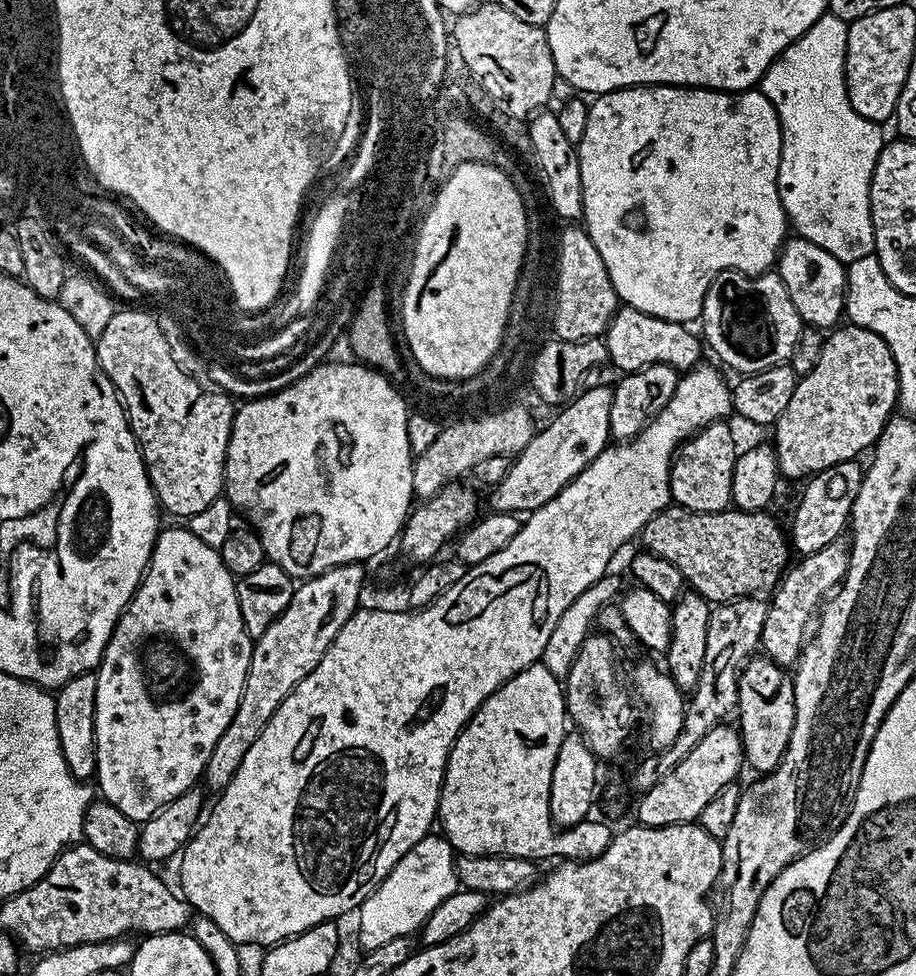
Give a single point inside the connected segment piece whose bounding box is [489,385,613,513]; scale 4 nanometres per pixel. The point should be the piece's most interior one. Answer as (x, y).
(576, 435)

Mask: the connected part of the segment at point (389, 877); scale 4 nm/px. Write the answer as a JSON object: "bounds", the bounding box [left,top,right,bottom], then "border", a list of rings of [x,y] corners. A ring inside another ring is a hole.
{"bounds":[360,834,457,950],"border":[[[443,834],[424,836],[422,842],[415,844],[413,848],[406,850],[406,854],[402,854],[402,858],[398,858],[394,870],[386,874],[383,882],[360,905],[362,912],[360,947],[371,950],[382,946],[382,942],[390,942],[390,938],[412,936],[415,928],[416,931],[423,929],[426,918],[430,918],[430,914],[434,914],[434,910],[438,910],[438,906],[442,906],[442,902],[446,902],[446,898],[450,898],[450,894],[454,894],[457,890],[456,856],[452,843]]]}

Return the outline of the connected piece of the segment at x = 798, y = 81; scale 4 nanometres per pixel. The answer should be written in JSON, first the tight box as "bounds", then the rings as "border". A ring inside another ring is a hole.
{"bounds":[759,14,886,266],"border":[[[825,14],[792,43],[764,72],[759,91],[774,106],[780,119],[780,165],[778,166],[778,194],[789,225],[795,235],[822,246],[845,266],[858,262],[858,258],[873,255],[876,247],[870,186],[874,166],[884,149],[886,137],[880,133],[881,125],[875,120],[862,118],[848,97],[844,81],[844,59],[848,41],[848,24],[831,14]]]}

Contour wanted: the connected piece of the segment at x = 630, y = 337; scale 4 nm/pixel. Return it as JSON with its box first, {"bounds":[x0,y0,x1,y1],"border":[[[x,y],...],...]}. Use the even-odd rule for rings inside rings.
{"bounds":[602,306,702,373],"border":[[[620,306],[612,315],[612,321],[608,323],[602,339],[608,351],[610,364],[621,368],[619,370],[621,373],[637,372],[651,364],[665,364],[677,370],[687,370],[695,368],[702,360],[701,337],[697,333],[696,337],[688,328],[691,327],[687,323],[679,324],[673,320],[663,320],[637,308]]]}

